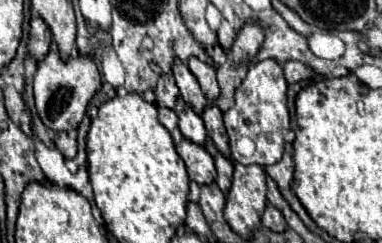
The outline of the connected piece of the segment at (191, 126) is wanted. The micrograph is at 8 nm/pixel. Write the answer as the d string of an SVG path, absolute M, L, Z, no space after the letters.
M177 96L177 104L175 104L175 112L179 116L179 130L183 132L183 136L195 144L203 144L205 138L207 138L207 132L205 132L205 124L201 120L201 116L189 106L183 102L181 96Z

